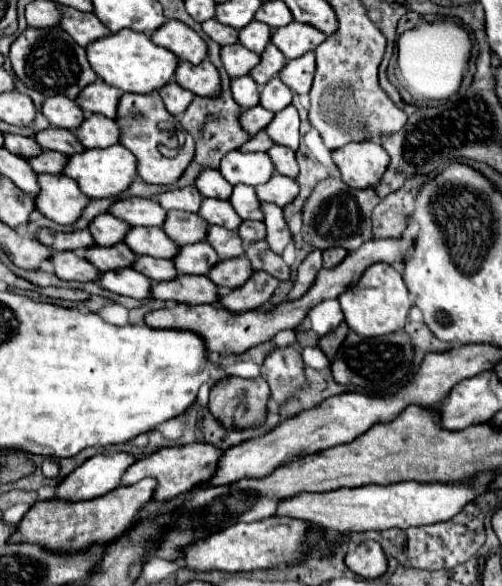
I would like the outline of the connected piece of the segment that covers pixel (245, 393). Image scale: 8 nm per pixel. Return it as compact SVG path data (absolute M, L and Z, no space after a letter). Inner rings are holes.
M225 377L211 387L209 395L209 411L219 419L225 429L247 429L257 427L265 419L265 409L269 401L269 385L263 377L255 379L241 379L241 377Z

